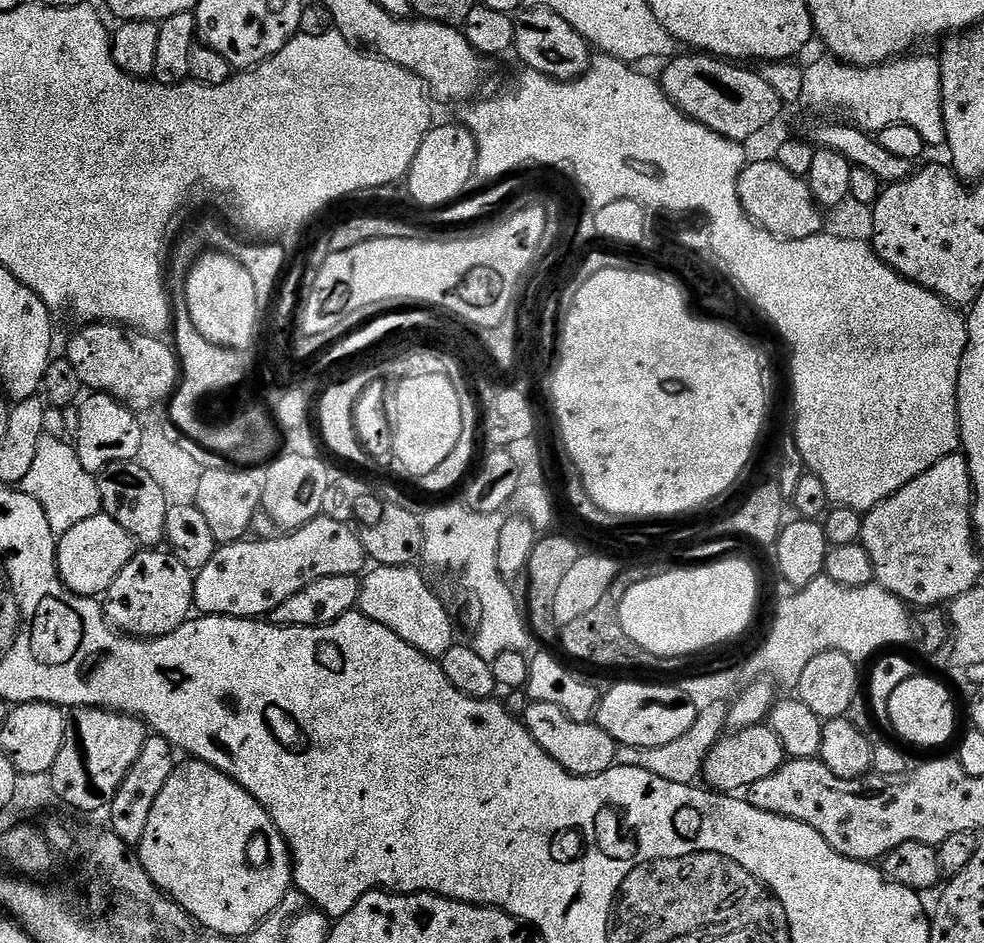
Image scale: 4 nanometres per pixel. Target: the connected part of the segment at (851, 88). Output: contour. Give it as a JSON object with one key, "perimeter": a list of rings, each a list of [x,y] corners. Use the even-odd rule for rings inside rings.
{"perimeter":[[[908,54],[903,58],[889,60],[883,64],[872,64],[868,68],[859,68],[857,64],[845,64],[843,60],[827,58],[816,60],[800,76],[799,103],[808,108],[837,108],[845,112],[847,119],[857,128],[863,128],[869,134],[878,134],[886,126],[910,126],[922,134],[925,145],[944,144],[944,111],[940,93],[940,61],[935,55],[916,56]]]}

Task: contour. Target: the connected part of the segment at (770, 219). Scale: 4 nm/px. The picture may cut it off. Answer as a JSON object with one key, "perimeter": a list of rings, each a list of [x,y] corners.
{"perimeter":[[[775,159],[749,163],[736,189],[740,192],[740,205],[744,211],[770,235],[779,236],[781,240],[805,240],[821,235],[825,213],[813,200],[807,179],[792,176],[790,170],[777,164]]]}

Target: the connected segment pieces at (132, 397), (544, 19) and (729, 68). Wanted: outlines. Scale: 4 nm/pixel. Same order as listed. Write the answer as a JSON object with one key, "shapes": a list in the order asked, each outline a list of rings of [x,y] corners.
{"shapes":[[[[92,322],[81,328],[84,329],[68,344],[66,359],[72,364],[85,389],[96,394],[113,396],[121,404],[140,414],[147,408],[156,408],[160,403],[163,405],[175,393],[182,369],[171,343],[163,344],[165,341],[159,336],[148,336],[139,330],[129,330],[116,322]]],[[[535,6],[519,13],[514,52],[520,55],[525,69],[551,76],[553,80],[576,80],[590,63],[590,45],[578,34],[578,30],[574,30],[566,18],[558,18],[558,14]]],[[[688,54],[692,56],[680,56],[667,61],[668,69],[664,72],[662,87],[668,99],[684,113],[690,120],[696,120],[699,124],[705,124],[710,130],[714,130],[719,136],[727,140],[748,142],[751,136],[759,134],[763,128],[771,126],[775,120],[782,116],[782,101],[776,93],[776,88],[768,80],[763,80],[756,72],[751,72],[751,67],[741,66],[736,62],[729,62],[724,58],[717,58],[711,54]]]]}

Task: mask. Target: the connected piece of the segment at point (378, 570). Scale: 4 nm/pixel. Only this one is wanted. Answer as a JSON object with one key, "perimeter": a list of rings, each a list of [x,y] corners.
{"perimeter":[[[386,564],[373,567],[373,572],[365,571],[360,585],[358,608],[374,622],[394,630],[398,638],[414,645],[424,655],[439,658],[444,656],[454,643],[452,616],[444,609],[443,602],[436,597],[435,590],[424,581],[425,573],[417,568]]]}

